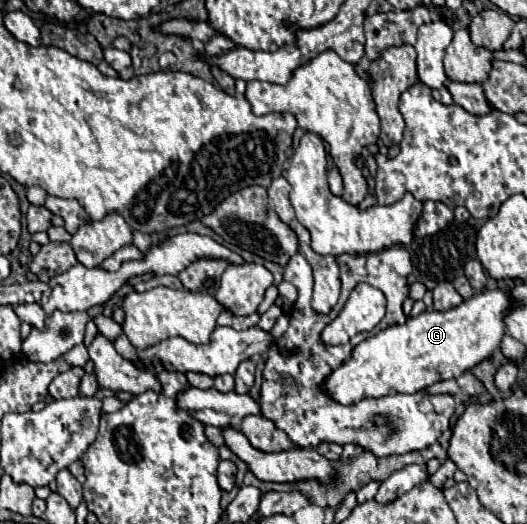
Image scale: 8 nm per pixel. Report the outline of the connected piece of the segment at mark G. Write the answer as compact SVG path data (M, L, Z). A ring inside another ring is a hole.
M495 289L477 293L449 311L425 311L409 317L405 325L383 329L361 341L351 351L351 357L325 377L321 389L341 405L355 405L367 397L417 393L441 379L459 377L497 351L505 331L503 317L507 311L509 295Z

